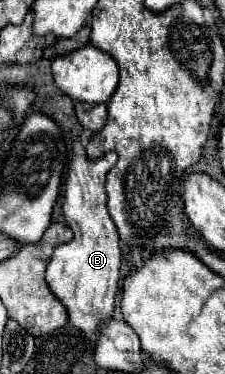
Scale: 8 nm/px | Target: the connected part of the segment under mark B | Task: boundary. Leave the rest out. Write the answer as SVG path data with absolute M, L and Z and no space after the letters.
M80 139L72 143L72 159L64 181L64 203L62 213L66 217L66 225L72 229L72 241L58 245L52 253L52 259L46 269L46 281L54 295L68 309L70 323L84 331L84 335L96 341L98 325L104 319L112 317L114 297L118 293L120 281L120 237L114 221L106 209L106 191L104 181L106 173L116 165L116 153L110 151L98 159L90 159Z

